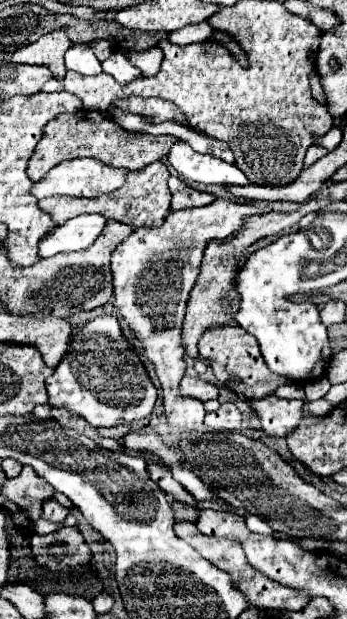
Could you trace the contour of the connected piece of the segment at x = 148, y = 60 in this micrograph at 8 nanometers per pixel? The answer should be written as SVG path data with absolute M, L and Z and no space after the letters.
M154 46L150 50L144 50L144 52L138 52L138 50L120 50L120 52L132 62L132 66L142 70L144 76L152 76L154 72L160 70L162 50L158 46Z

